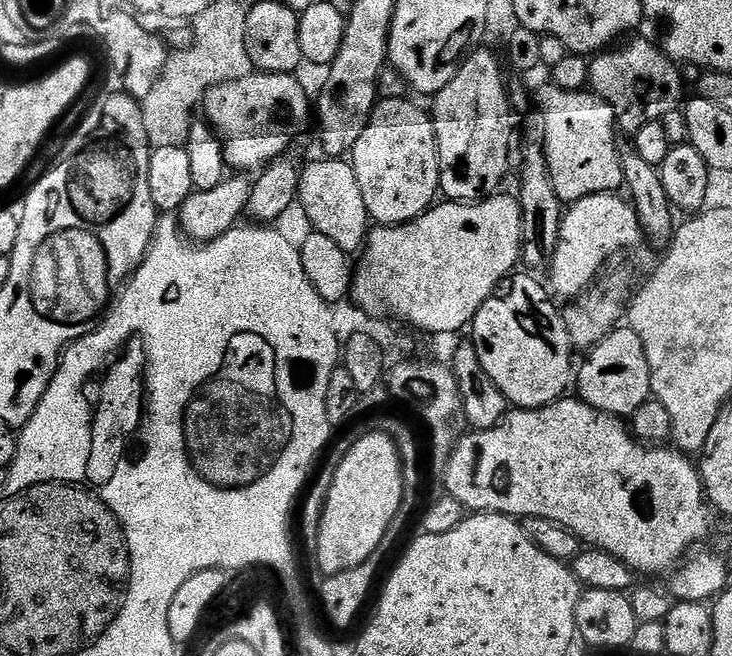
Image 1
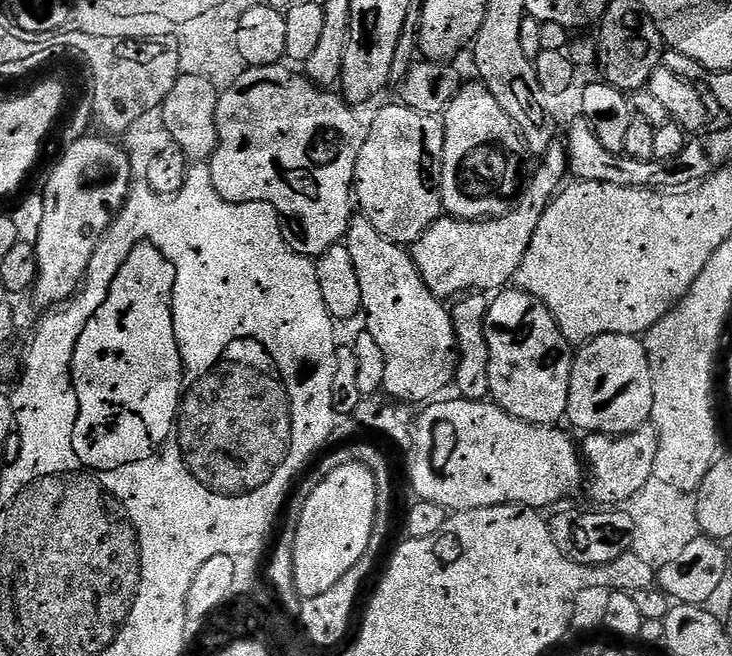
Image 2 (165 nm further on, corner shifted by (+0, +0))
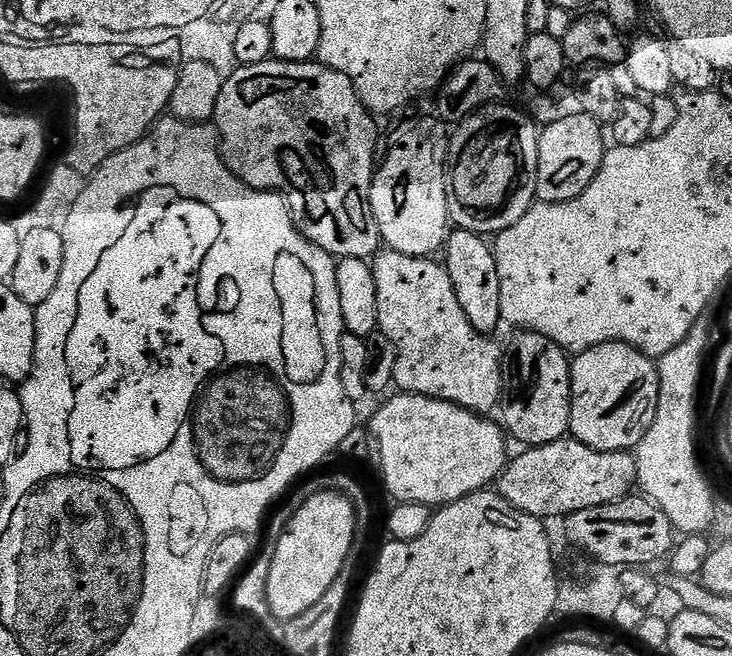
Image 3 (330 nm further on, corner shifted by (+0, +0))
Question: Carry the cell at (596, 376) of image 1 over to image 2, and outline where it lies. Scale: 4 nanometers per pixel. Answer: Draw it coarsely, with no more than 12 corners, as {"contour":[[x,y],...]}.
{"contour":[[643,339],[575,353],[567,423],[624,436],[651,421]]}

